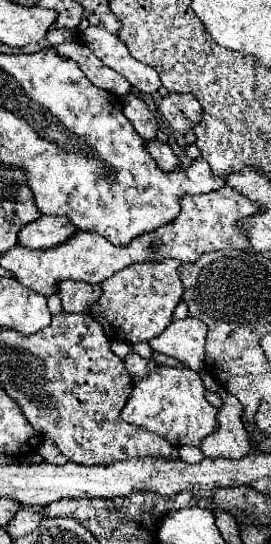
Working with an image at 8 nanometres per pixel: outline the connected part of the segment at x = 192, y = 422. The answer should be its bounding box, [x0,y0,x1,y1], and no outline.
[122,366,218,446]

